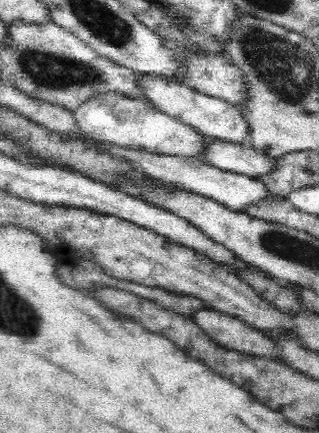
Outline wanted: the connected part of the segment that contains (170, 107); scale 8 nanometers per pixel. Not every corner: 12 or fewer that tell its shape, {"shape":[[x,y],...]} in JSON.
{"shape":[[134,72],[145,101],[207,138],[245,144],[237,107]]}

